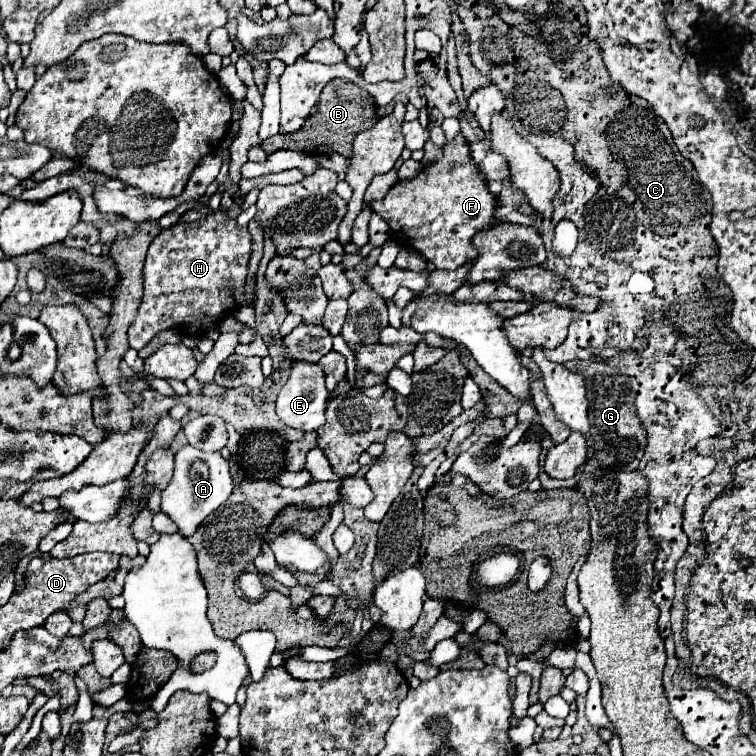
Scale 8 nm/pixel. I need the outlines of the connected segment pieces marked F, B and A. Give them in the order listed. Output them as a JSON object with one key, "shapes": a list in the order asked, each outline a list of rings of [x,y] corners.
{"shapes":[[[[456,136],[454,142],[444,144],[442,152],[444,152],[444,156],[440,162],[434,162],[434,164],[422,168],[424,172],[420,172],[412,180],[396,182],[388,190],[388,194],[382,200],[372,202],[370,208],[376,214],[380,214],[380,218],[384,218],[388,222],[390,230],[394,232],[394,240],[400,246],[418,250],[426,260],[434,262],[436,268],[458,268],[476,256],[476,250],[472,246],[472,236],[476,232],[480,232],[482,228],[492,226],[492,222],[494,222],[492,212],[496,208],[496,200],[488,192],[486,182],[480,178],[478,166],[474,162],[470,164],[470,150],[468,150],[468,144],[462,136]]],[[[332,80],[324,86],[322,96],[318,100],[318,106],[314,112],[306,118],[304,126],[292,134],[276,134],[268,140],[262,142],[262,148],[266,154],[272,154],[276,150],[296,150],[304,154],[328,154],[328,152],[338,152],[342,156],[352,154],[352,140],[358,132],[368,130],[376,122],[376,106],[372,102],[372,96],[358,88],[356,84],[348,80]]],[[[182,446],[176,452],[174,478],[168,484],[168,488],[162,492],[162,512],[176,522],[180,534],[184,536],[194,534],[196,526],[200,526],[200,522],[210,512],[214,512],[222,502],[228,500],[232,488],[234,484],[228,472],[228,462],[222,458],[220,452],[204,452],[194,446]]]]}

